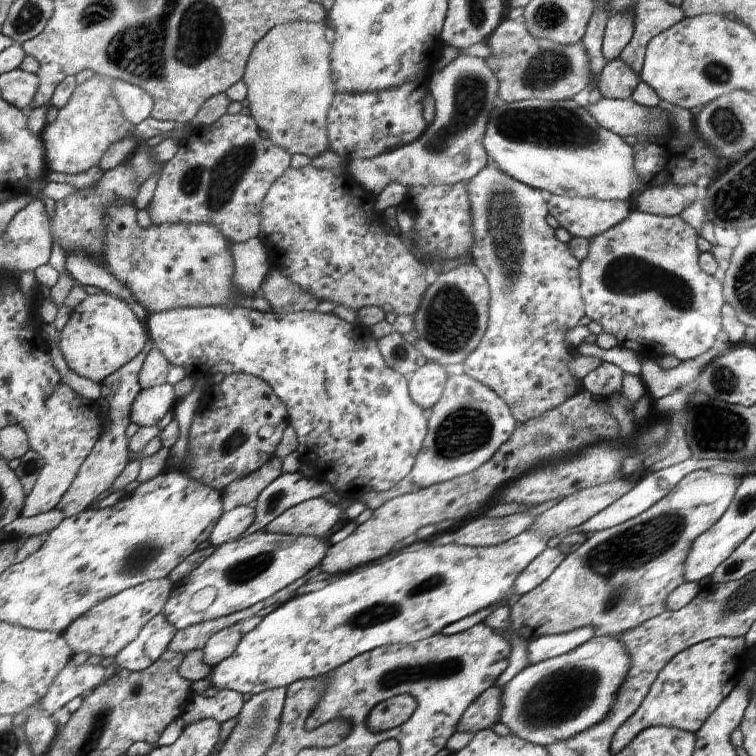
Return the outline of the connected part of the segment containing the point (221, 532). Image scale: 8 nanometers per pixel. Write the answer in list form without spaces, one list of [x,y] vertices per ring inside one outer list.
[[[240,505],[236,509],[224,512],[224,516],[213,529],[210,544],[220,546],[244,536],[248,533],[249,526],[256,520],[257,512],[254,505]]]

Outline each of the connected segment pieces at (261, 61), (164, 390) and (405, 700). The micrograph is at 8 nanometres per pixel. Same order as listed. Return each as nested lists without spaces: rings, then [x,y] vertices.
[[[288,22],[276,25],[268,30],[254,45],[244,70],[244,84],[247,86],[247,106],[258,126],[282,150],[290,154],[306,154],[313,159],[324,152],[332,150],[329,141],[328,110],[332,107],[334,90],[337,89],[333,79],[332,50],[326,42],[325,22]]]
[[[167,382],[141,389],[140,396],[134,401],[132,421],[140,427],[149,427],[156,424],[174,404],[174,390]]]
[[[410,694],[387,698],[369,714],[368,725],[374,732],[384,732],[404,725],[416,709],[417,698],[412,698]]]

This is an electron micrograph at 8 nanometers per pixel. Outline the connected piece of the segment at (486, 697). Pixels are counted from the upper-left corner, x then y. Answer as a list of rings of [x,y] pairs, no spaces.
[[[498,686],[487,688],[480,696],[478,702],[474,700],[466,712],[458,720],[458,732],[470,732],[470,734],[486,728],[494,727],[500,718],[502,710],[502,689]]]

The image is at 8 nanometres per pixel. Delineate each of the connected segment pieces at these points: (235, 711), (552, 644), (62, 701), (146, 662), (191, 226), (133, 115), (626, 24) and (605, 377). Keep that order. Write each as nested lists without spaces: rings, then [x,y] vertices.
[[[220,689],[212,698],[194,695],[190,704],[186,706],[185,714],[182,717],[185,726],[202,719],[214,719],[216,722],[226,722],[235,716],[238,717],[244,704],[242,693]]]
[[[584,626],[584,628],[565,632],[564,634],[549,634],[533,638],[527,643],[528,664],[538,664],[547,658],[569,653],[570,650],[584,645],[595,634],[596,631],[592,626]]]
[[[74,664],[65,666],[61,674],[53,682],[49,693],[40,700],[40,708],[46,710],[46,714],[54,717],[54,714],[66,706],[70,700],[80,696],[86,690],[94,690],[104,678],[104,666],[92,664]]]
[[[158,613],[141,633],[117,654],[114,662],[120,669],[144,670],[166,652],[176,631],[176,627],[166,620],[166,616]]]
[[[134,204],[113,209],[113,212],[110,213],[109,236],[106,237],[105,244],[105,262],[107,263],[110,274],[114,274],[114,276],[116,276],[122,284],[126,284],[126,286],[128,286],[128,290],[132,292],[132,296],[134,296],[134,298],[142,304],[142,308],[145,308],[149,315],[184,307],[224,307],[230,304],[236,304],[236,307],[250,307],[252,300],[255,298],[254,294],[249,294],[237,284],[237,280],[235,279],[236,264],[235,259],[233,258],[230,241],[225,238],[216,226],[206,223],[194,224],[194,222],[188,222],[188,224],[184,224],[184,222],[178,222],[170,225],[151,224],[147,228],[142,228],[138,226],[136,214],[138,214],[138,209],[136,209],[136,205]]]
[[[112,79],[115,95],[121,102],[126,119],[136,126],[142,120],[152,116],[153,97],[136,85]]]
[[[616,12],[609,18],[605,26],[605,36],[603,41],[604,58],[607,61],[614,60],[620,56],[624,47],[630,42],[632,32],[634,32],[634,12]]]
[[[603,361],[582,379],[583,388],[595,395],[611,396],[622,392],[623,370],[612,362]]]

